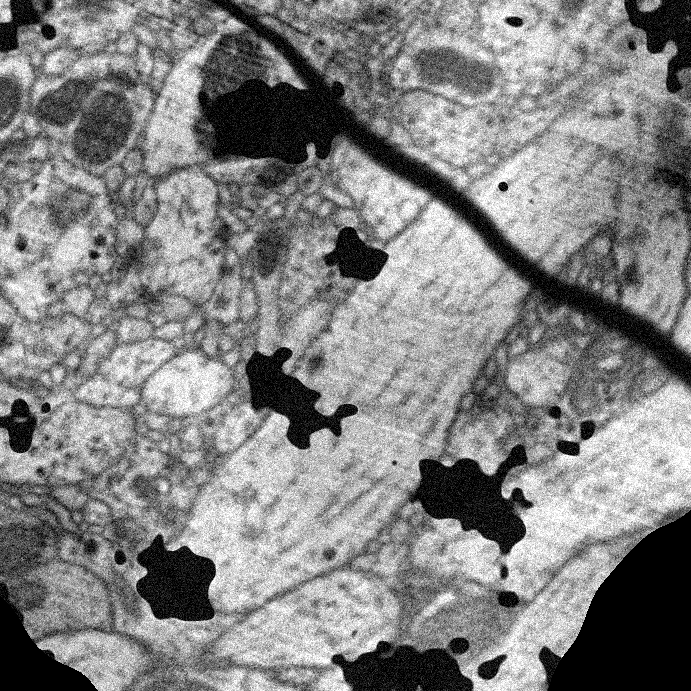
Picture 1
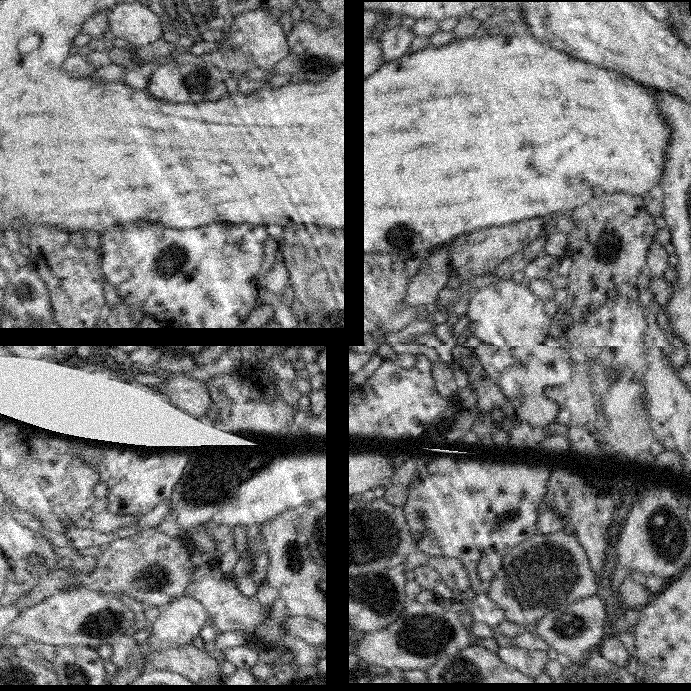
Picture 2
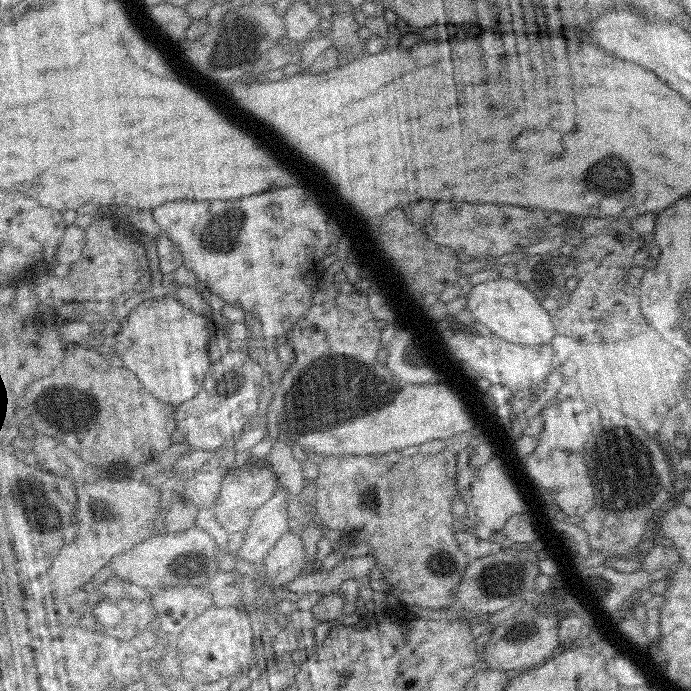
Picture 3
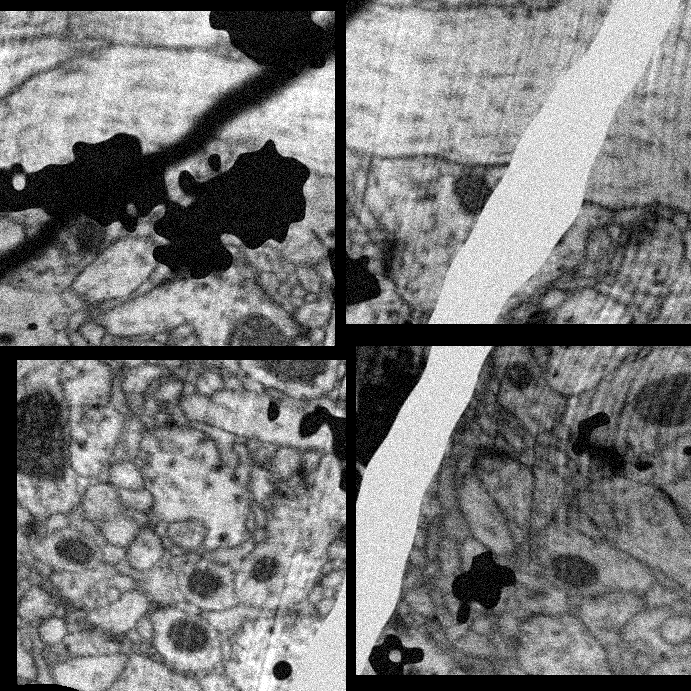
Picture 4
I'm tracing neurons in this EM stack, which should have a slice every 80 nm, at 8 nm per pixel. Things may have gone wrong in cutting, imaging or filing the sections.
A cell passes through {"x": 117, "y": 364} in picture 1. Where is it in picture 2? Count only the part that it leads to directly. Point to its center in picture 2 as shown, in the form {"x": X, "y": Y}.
{"x": 525, "y": 372}

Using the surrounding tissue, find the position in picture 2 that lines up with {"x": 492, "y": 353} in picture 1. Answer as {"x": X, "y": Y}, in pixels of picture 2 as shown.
{"x": 266, "y": 92}

